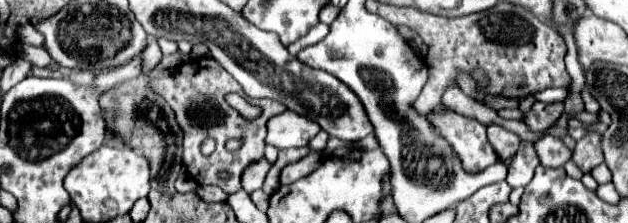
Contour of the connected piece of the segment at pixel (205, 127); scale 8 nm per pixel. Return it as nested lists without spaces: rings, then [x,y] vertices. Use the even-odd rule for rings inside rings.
[[[201,57],[201,59],[181,63],[177,67],[175,75],[171,75],[167,79],[151,81],[151,87],[159,95],[165,97],[165,101],[171,105],[171,109],[175,111],[175,115],[177,115],[183,131],[185,131],[185,139],[183,139],[185,157],[183,157],[183,163],[187,167],[187,173],[193,179],[197,179],[197,183],[219,185],[225,193],[235,193],[235,191],[241,189],[241,171],[243,171],[243,167],[247,167],[249,163],[263,157],[265,135],[267,135],[265,123],[271,119],[271,115],[279,115],[287,109],[279,101],[263,103],[263,99],[247,97],[243,93],[243,89],[237,85],[237,81],[213,57]],[[227,93],[239,93],[251,105],[259,105],[261,115],[257,119],[251,119],[249,123],[245,123],[245,117],[225,101]],[[205,137],[213,137],[217,141],[217,149],[209,157],[201,155],[201,151],[199,151],[199,145]],[[217,137],[225,137],[225,143],[229,139],[239,139],[241,147],[237,151],[227,151],[223,139],[217,139]],[[221,171],[227,171],[229,179],[221,179],[219,177]]]

